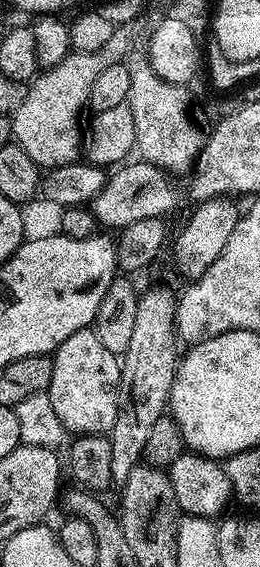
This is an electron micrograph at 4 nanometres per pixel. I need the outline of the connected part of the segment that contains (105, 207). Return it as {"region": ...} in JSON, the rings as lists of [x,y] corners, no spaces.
{"region":[[[145,162],[130,163],[123,163],[109,173],[104,190],[92,202],[94,217],[103,229],[121,230],[132,222],[140,222],[140,218],[165,217],[178,204],[178,192],[163,169]]]}

